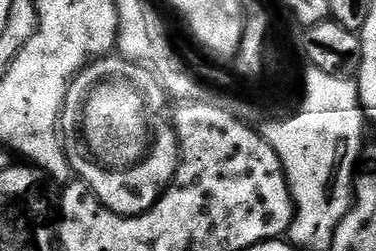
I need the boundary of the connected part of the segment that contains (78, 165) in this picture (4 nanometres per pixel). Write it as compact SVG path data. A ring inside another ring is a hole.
M109 59L94 60L74 76L69 84L69 93L65 96L65 109L61 113L61 139L65 146L65 158L69 164L70 174L88 187L97 196L99 203L103 203L103 207L115 211L115 215L137 217L147 212L169 188L177 165L181 161L181 152L177 146L176 131L173 130L172 124L165 123L158 129L156 126L155 144L136 165L130 165L127 169L110 169L93 160L89 148L85 146L81 127L81 116L85 113L85 98L102 79L113 76L113 65Z

